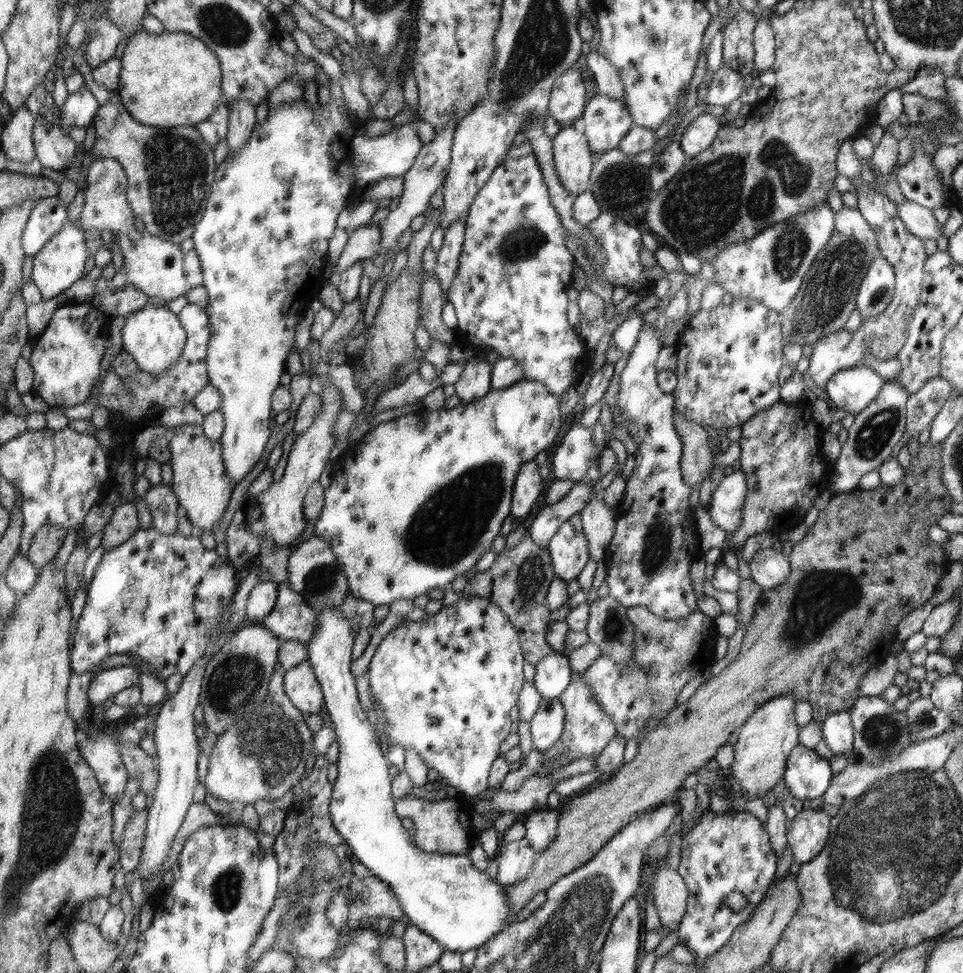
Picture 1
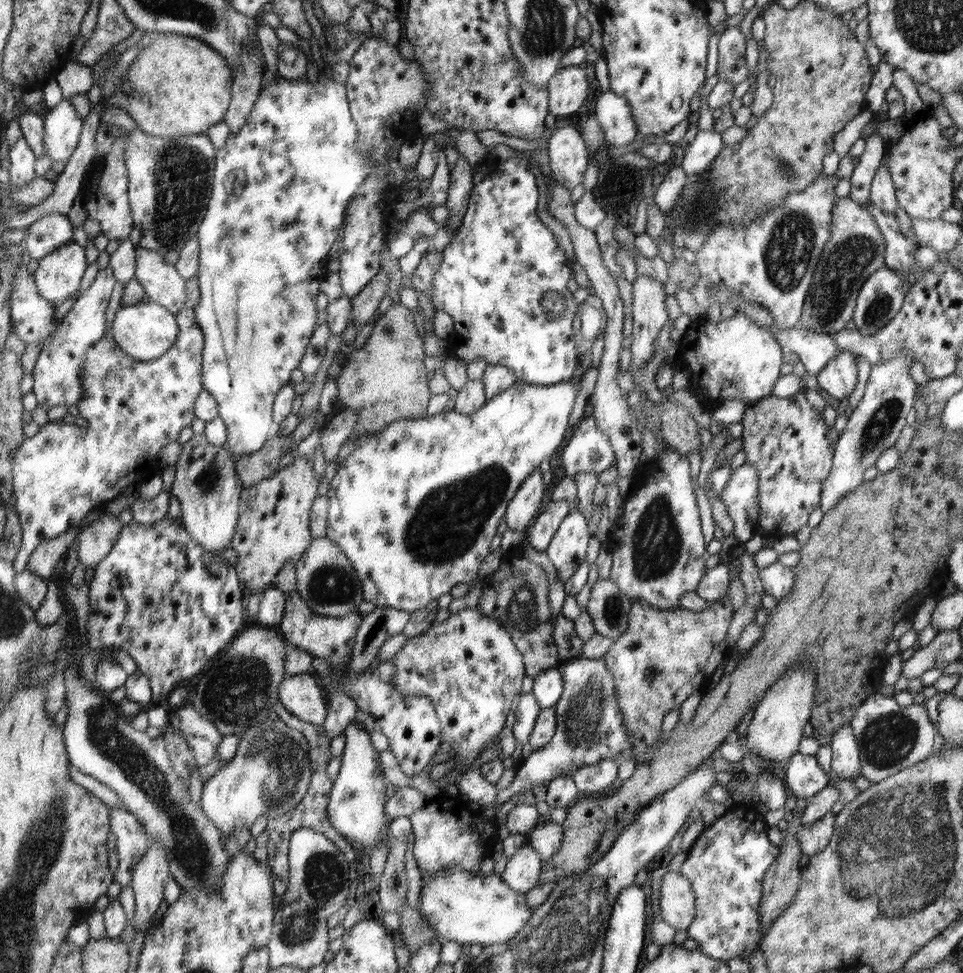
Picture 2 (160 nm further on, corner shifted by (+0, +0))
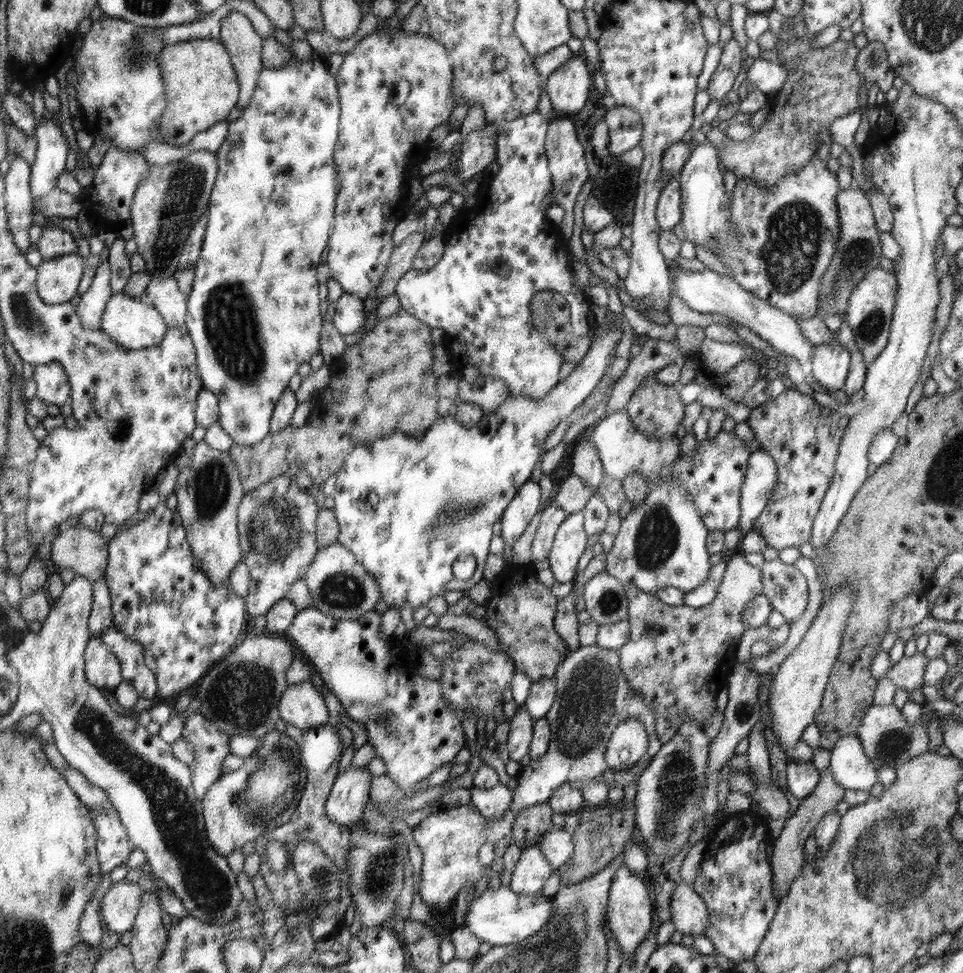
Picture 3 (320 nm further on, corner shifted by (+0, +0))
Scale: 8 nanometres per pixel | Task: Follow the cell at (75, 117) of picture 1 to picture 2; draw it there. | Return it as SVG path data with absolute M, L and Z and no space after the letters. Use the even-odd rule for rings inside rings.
M63 100L56 107L47 110L44 118L44 144L46 144L43 157L36 159L35 174L44 177L50 170L58 171L61 166L69 161L74 150L76 150L79 136L84 125L84 120L78 116L74 106L67 100Z

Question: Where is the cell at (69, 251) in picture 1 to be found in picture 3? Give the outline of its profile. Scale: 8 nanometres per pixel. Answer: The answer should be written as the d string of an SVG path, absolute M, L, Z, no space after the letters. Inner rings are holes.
M79 253L42 261L38 269L38 293L54 306L67 304L76 296L84 260Z

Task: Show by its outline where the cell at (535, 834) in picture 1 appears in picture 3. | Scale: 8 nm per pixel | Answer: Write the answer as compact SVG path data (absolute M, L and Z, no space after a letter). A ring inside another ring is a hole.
M553 825L550 830L544 833L542 840L539 842L538 845L553 870L557 870L565 862L568 862L574 854L572 835L572 833L567 832L560 825Z

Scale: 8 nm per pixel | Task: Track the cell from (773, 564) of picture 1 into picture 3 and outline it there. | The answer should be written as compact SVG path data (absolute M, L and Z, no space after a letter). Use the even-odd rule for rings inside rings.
M780 559L765 562L760 570L762 594L768 598L772 608L784 616L786 624L800 619L809 603L804 574L794 565L784 564Z

